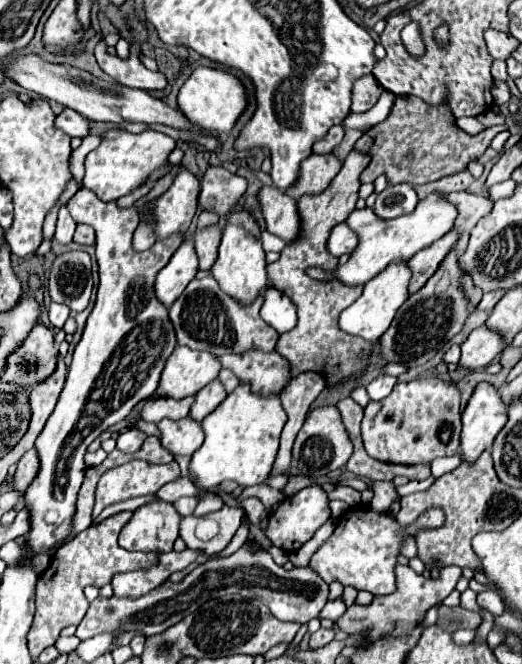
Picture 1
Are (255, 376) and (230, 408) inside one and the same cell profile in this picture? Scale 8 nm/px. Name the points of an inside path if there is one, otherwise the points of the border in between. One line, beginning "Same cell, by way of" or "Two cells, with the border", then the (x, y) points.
Two cells, with the border (240, 382), (248, 383), (254, 392), (257, 392), (258, 394), (264, 396), (269, 395), (269, 393), (272, 393), (273, 391), (280, 392)

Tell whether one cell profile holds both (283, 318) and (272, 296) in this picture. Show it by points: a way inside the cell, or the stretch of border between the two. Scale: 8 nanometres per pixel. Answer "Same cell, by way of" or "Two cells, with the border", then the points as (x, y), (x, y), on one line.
Same cell, by way of (276, 307)

